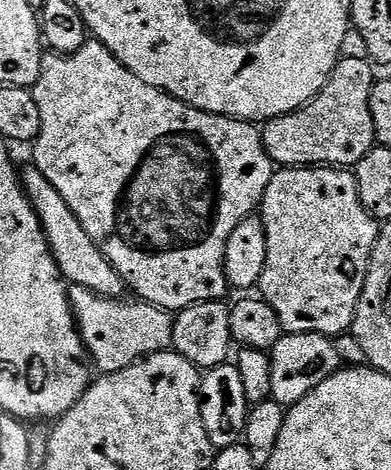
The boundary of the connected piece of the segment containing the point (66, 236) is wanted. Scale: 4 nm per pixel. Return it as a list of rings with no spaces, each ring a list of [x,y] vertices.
[[[29,168],[28,171],[25,169],[22,181],[24,191],[28,193],[28,199],[32,201],[34,212],[44,229],[48,251],[52,253],[60,269],[60,277],[72,286],[92,290],[103,298],[120,298],[126,290],[122,276],[118,276],[110,260],[106,260],[106,256],[96,247],[94,240],[90,240],[86,228],[82,228],[70,204],[62,200],[62,192],[58,192],[58,188],[54,188],[54,184],[50,184],[50,180],[46,180],[46,176],[42,176],[42,172],[35,168]]]

